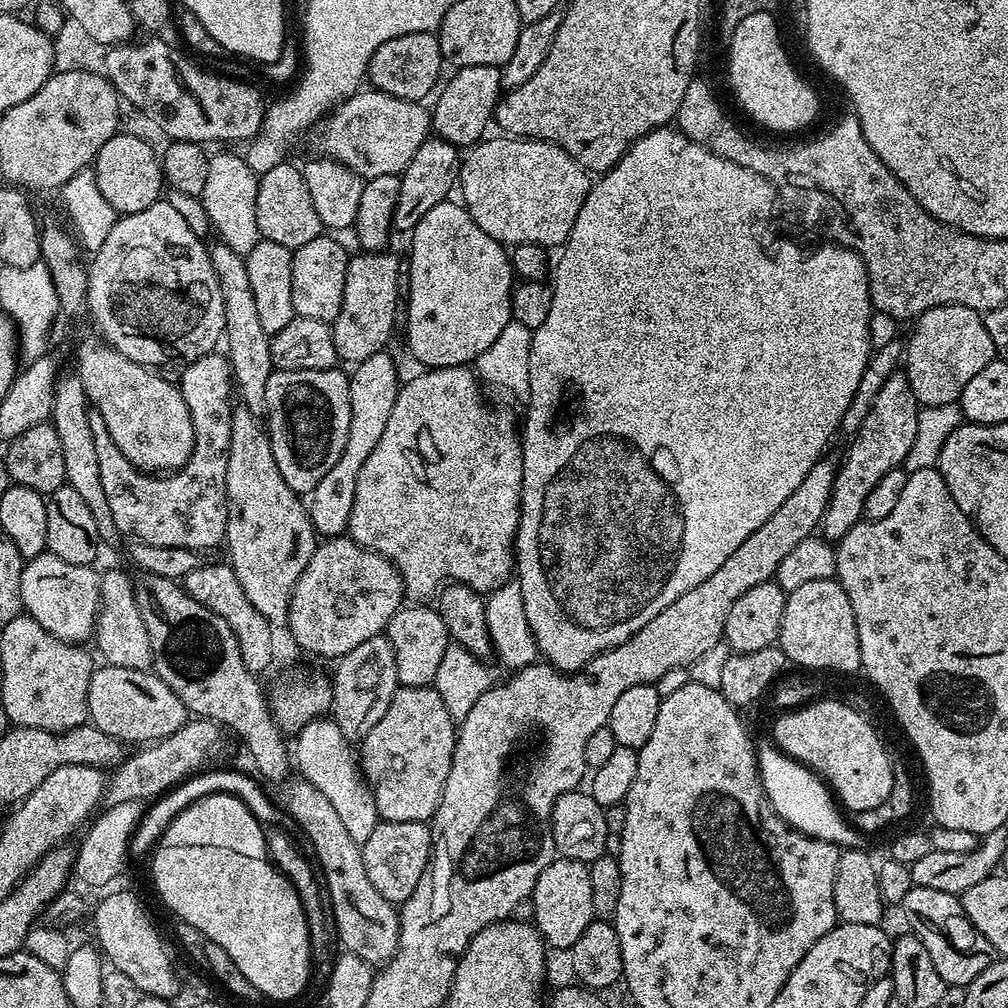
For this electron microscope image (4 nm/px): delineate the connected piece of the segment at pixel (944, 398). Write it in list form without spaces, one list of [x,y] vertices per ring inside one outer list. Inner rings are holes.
[[[934,306],[916,317],[911,328],[912,337],[906,340],[906,371],[916,403],[923,407],[957,403],[962,390],[966,390],[966,382],[997,359],[994,342],[986,334],[983,315],[966,306]]]

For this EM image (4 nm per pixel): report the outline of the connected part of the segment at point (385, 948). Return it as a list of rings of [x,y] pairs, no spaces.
[[[303,778],[289,779],[286,787],[288,789],[284,792],[282,804],[290,820],[292,816],[293,822],[304,831],[304,836],[312,847],[311,855],[322,873],[326,900],[330,905],[330,919],[336,929],[339,947],[344,952],[353,952],[370,965],[387,964],[398,946],[400,914],[397,905],[382,898],[382,894],[374,890],[362,862],[360,845],[350,838],[341,816],[334,810],[326,795]]]

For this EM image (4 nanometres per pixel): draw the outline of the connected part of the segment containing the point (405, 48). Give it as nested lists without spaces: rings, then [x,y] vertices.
[[[415,32],[384,42],[371,56],[366,76],[369,83],[372,82],[373,89],[419,103],[426,100],[425,97],[433,87],[433,90],[437,87],[436,80],[440,76],[442,66],[444,59],[439,35],[433,32]]]

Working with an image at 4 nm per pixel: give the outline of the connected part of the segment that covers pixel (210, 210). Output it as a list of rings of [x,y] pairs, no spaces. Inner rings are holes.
[[[220,152],[209,155],[206,170],[206,190],[202,190],[200,201],[206,206],[206,214],[210,218],[215,235],[230,250],[246,254],[254,250],[254,246],[262,239],[258,230],[256,217],[256,199],[258,198],[259,179],[246,166],[243,155],[235,156],[232,152]]]

